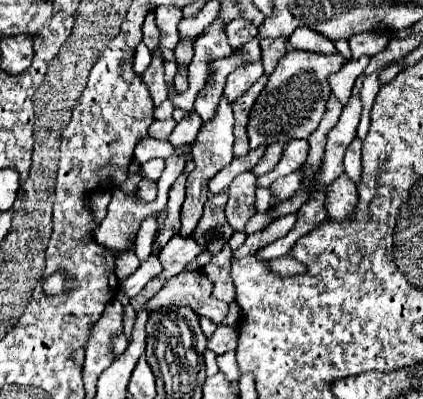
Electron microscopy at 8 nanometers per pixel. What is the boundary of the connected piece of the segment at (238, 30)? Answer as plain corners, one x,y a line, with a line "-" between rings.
242,17
230,21
224,31
226,31
226,37
228,37
228,45
232,49
242,47
244,43
248,43
250,39
254,39
258,35
258,29
252,23
248,23
246,19
242,19

